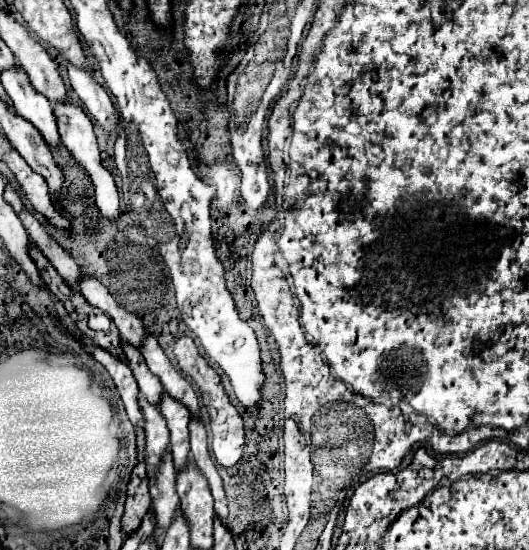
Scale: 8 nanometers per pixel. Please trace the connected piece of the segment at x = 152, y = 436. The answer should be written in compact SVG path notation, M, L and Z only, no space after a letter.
M142 395L138 397L138 401L142 407L144 419L146 419L146 425L144 425L144 431L146 431L146 463L148 463L148 467L156 467L158 461L162 461L162 453L166 453L166 449L168 449L168 441L170 441L168 427L166 427L166 421L164 421L158 407L150 405Z

